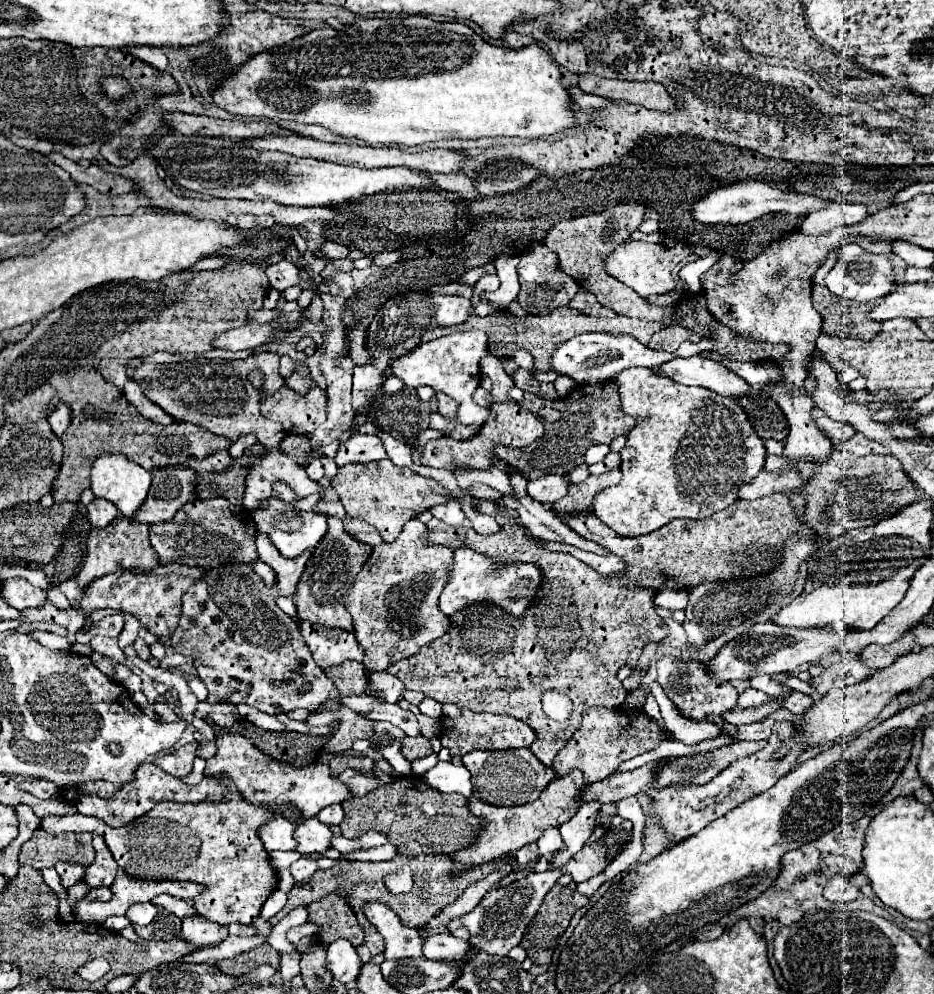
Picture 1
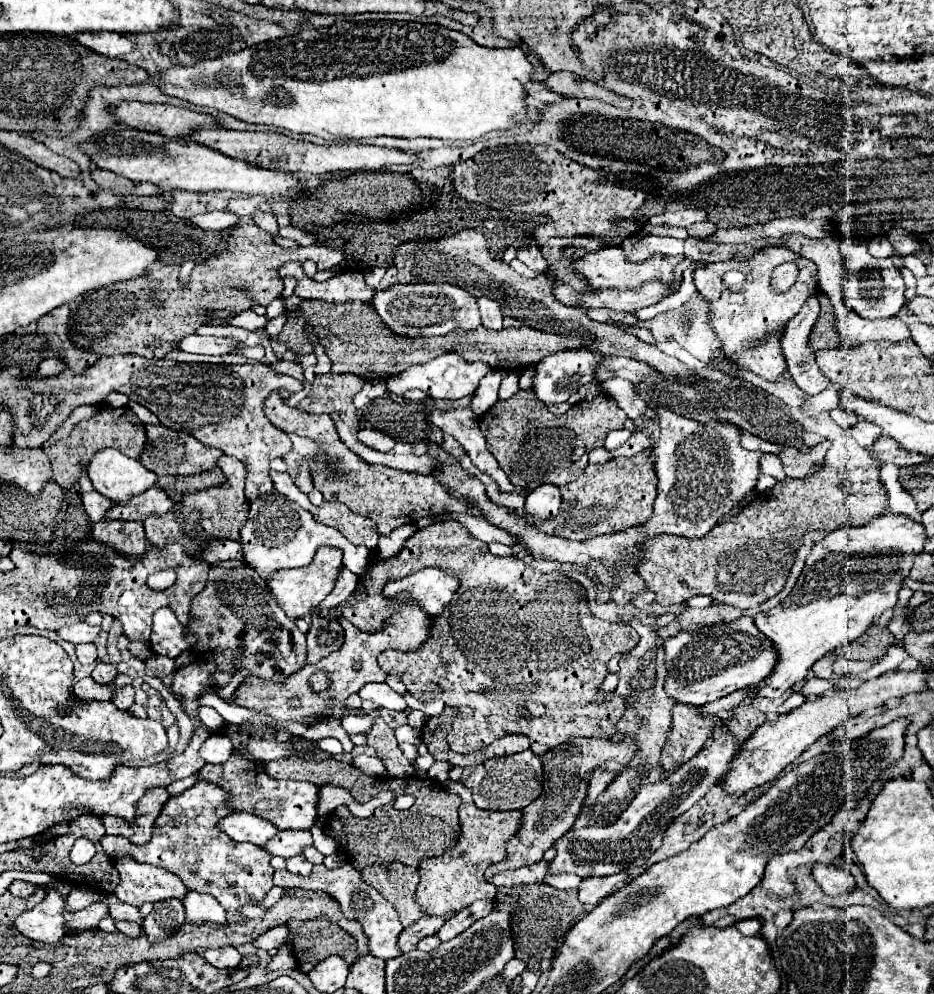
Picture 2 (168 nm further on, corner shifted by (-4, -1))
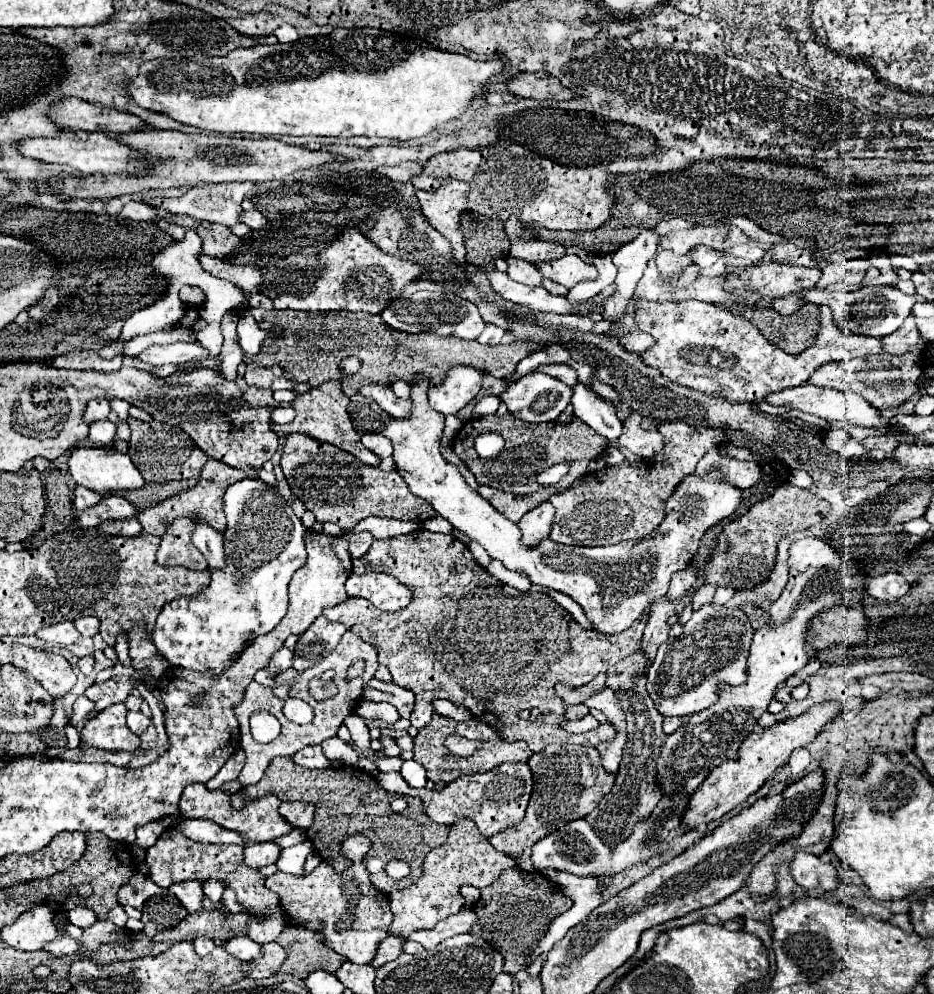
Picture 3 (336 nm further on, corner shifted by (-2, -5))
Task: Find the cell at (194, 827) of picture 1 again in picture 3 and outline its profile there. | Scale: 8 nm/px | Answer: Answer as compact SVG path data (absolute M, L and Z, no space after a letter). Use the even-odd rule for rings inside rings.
M170 826L162 832L158 842L146 850L146 866L148 876L162 888L168 888L176 882L186 880L220 880L226 888L232 888L238 896L238 902L244 904L246 912L254 914L256 918L247 928L247 936L255 942L265 944L274 941L284 929L284 922L280 914L276 913L278 894L264 886L266 876L260 874L258 868L248 868L244 864L244 846L236 844L200 844L184 836L178 828Z

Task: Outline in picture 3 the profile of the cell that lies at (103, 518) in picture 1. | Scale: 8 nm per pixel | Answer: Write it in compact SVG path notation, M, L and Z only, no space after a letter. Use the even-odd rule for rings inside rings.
M78 486L76 492L74 492L74 506L76 506L76 510L80 510L80 512L96 506L100 500L102 500L102 496L100 496L98 492L86 490L86 488L82 488L82 486Z

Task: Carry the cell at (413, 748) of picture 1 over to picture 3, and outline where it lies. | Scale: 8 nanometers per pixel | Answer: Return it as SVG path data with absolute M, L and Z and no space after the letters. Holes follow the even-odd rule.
M376 752L376 766L380 772L396 772L404 760L400 756L384 756L384 752Z

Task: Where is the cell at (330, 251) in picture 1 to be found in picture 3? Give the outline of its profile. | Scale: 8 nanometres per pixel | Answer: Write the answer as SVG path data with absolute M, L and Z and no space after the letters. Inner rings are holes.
M244 212L242 218L246 218L246 224L250 228L254 228L254 230L260 230L260 228L266 228L268 226L268 218L262 216L260 212Z

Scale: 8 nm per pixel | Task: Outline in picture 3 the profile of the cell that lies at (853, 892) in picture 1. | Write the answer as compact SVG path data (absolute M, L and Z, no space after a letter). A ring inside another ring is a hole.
M796 852L792 862L794 880L806 890L834 892L838 886L838 872L832 864L820 862L818 856L808 852Z

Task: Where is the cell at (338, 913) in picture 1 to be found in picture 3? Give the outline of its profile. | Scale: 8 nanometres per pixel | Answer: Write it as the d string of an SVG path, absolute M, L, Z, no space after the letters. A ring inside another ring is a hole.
M286 926L276 942L286 950L286 962L280 968L282 974L306 978L312 970L336 972L346 958L324 944L324 936L318 930L302 926Z

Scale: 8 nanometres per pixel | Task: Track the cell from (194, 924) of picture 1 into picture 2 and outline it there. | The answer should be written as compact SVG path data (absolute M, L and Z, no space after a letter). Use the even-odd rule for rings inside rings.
M188 890L184 896L184 908L186 908L186 918L190 922L216 922L216 924L226 924L226 912L224 908L208 894L200 894L196 890Z

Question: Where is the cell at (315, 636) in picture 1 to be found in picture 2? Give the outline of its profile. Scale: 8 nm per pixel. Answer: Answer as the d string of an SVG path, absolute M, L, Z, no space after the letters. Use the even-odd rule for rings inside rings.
M312 616L312 626L308 630L306 662L316 664L318 660L336 652L342 646L342 642L344 642L344 632L338 620Z

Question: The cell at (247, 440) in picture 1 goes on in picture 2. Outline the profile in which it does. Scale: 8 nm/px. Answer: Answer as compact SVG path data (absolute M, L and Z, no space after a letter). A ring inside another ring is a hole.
M222 456L218 460L218 468L222 470L226 482L218 486L210 486L200 492L190 492L184 494L180 502L168 510L168 514L160 516L148 516L144 520L146 528L146 538L154 546L166 546L166 544L182 544L190 556L196 558L200 554L200 548L206 546L208 540L212 538L228 538L240 542L240 526L248 520L248 500L244 496L244 478L246 478L246 468L240 460L232 456Z

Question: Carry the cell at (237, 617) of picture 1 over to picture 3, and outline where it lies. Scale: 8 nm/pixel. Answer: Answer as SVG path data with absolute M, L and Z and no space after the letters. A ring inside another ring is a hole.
M282 646L282 648L280 648L280 650L270 658L270 662L268 662L268 666L266 666L264 670L270 672L270 674L284 672L284 670L288 670L288 668L292 666L292 658L294 658L294 652L292 652L290 648Z

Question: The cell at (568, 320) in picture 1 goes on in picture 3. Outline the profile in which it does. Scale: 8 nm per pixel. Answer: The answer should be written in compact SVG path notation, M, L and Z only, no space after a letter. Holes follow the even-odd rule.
M296 310L296 332L284 332L280 342L264 342L258 356L250 360L254 366L282 366L286 372L294 374L298 382L308 382L318 386L328 380L342 380L342 390L346 396L358 392L364 384L392 384L396 380L412 382L418 374L426 376L430 382L440 382L442 374L450 366L468 364L492 374L494 378L506 378L516 370L516 364L528 356L530 352L538 350L538 344L530 342L512 342L512 344L494 344L484 346L478 340L460 340L454 336L438 336L430 332L422 334L406 334L398 332L386 324L380 324L378 314L366 312L350 312L350 310L336 310L328 312L328 326L326 326L326 312L302 312ZM346 356L356 356L362 362L362 368L356 374L344 376L340 370L340 362Z

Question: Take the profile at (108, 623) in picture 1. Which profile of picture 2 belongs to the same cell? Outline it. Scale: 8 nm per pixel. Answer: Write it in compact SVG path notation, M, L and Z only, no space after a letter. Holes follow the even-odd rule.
M76 622L72 626L64 626L60 630L56 630L56 634L66 640L66 642L72 642L72 644L80 644L80 642L94 642L94 638L98 636L100 628L96 626L90 626L86 622Z

